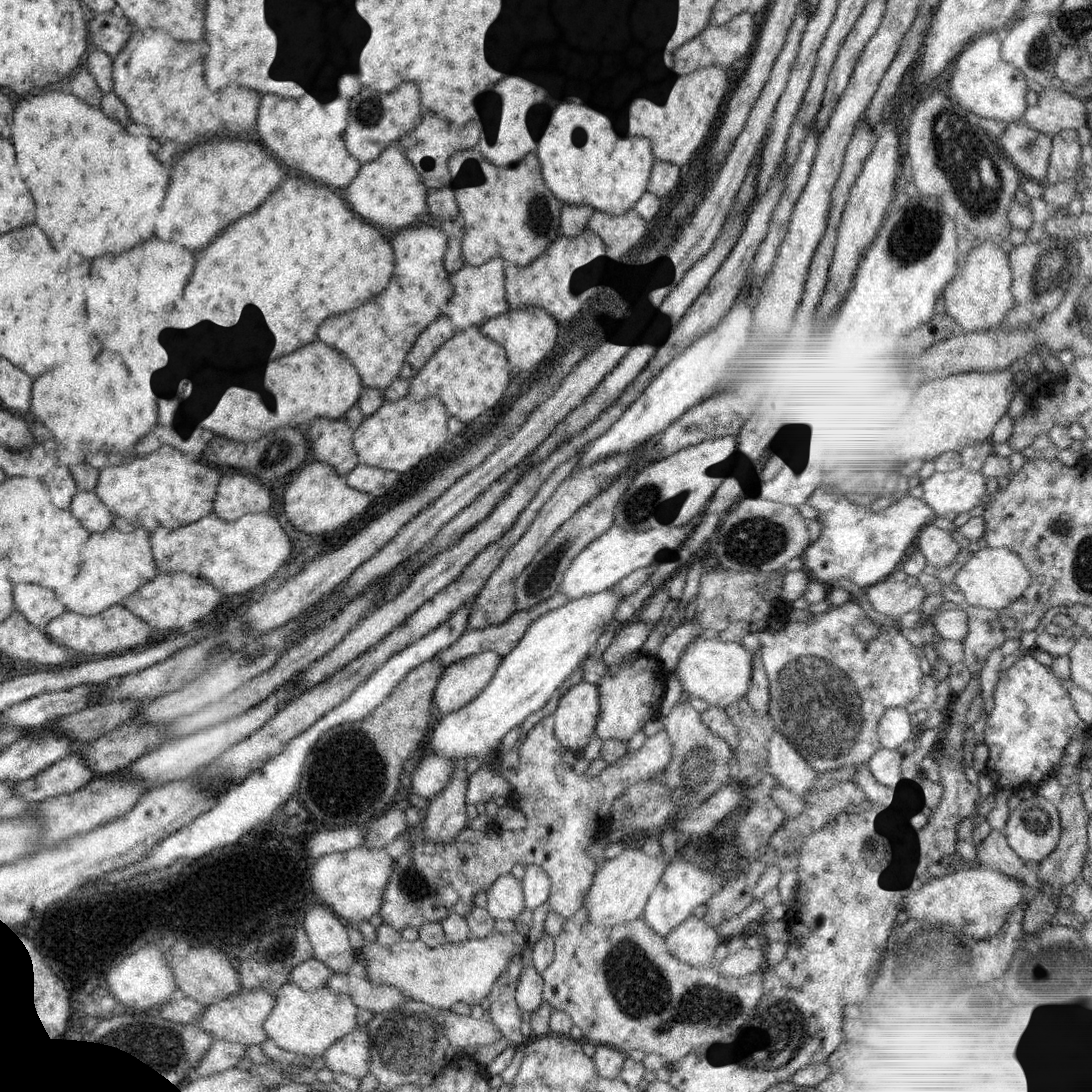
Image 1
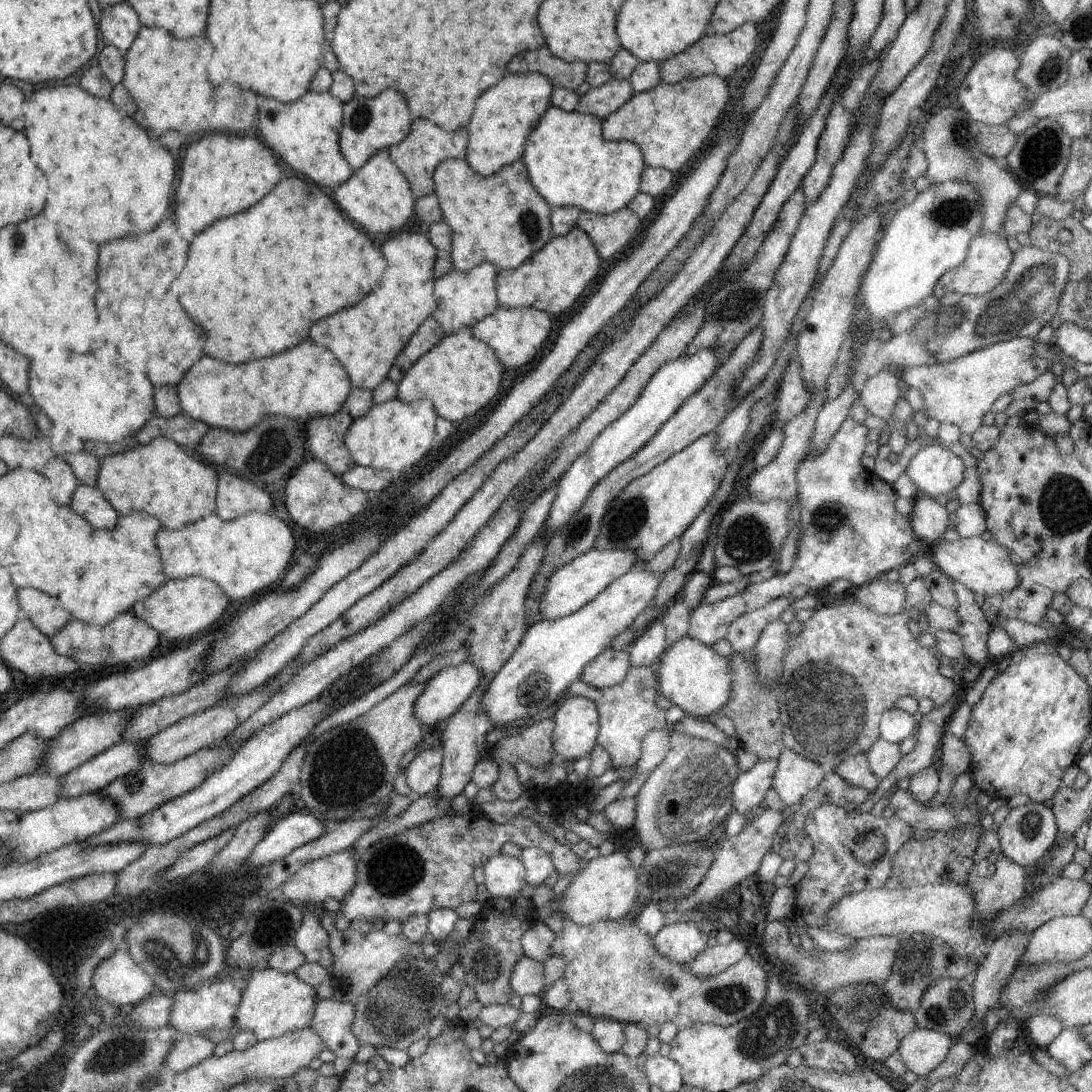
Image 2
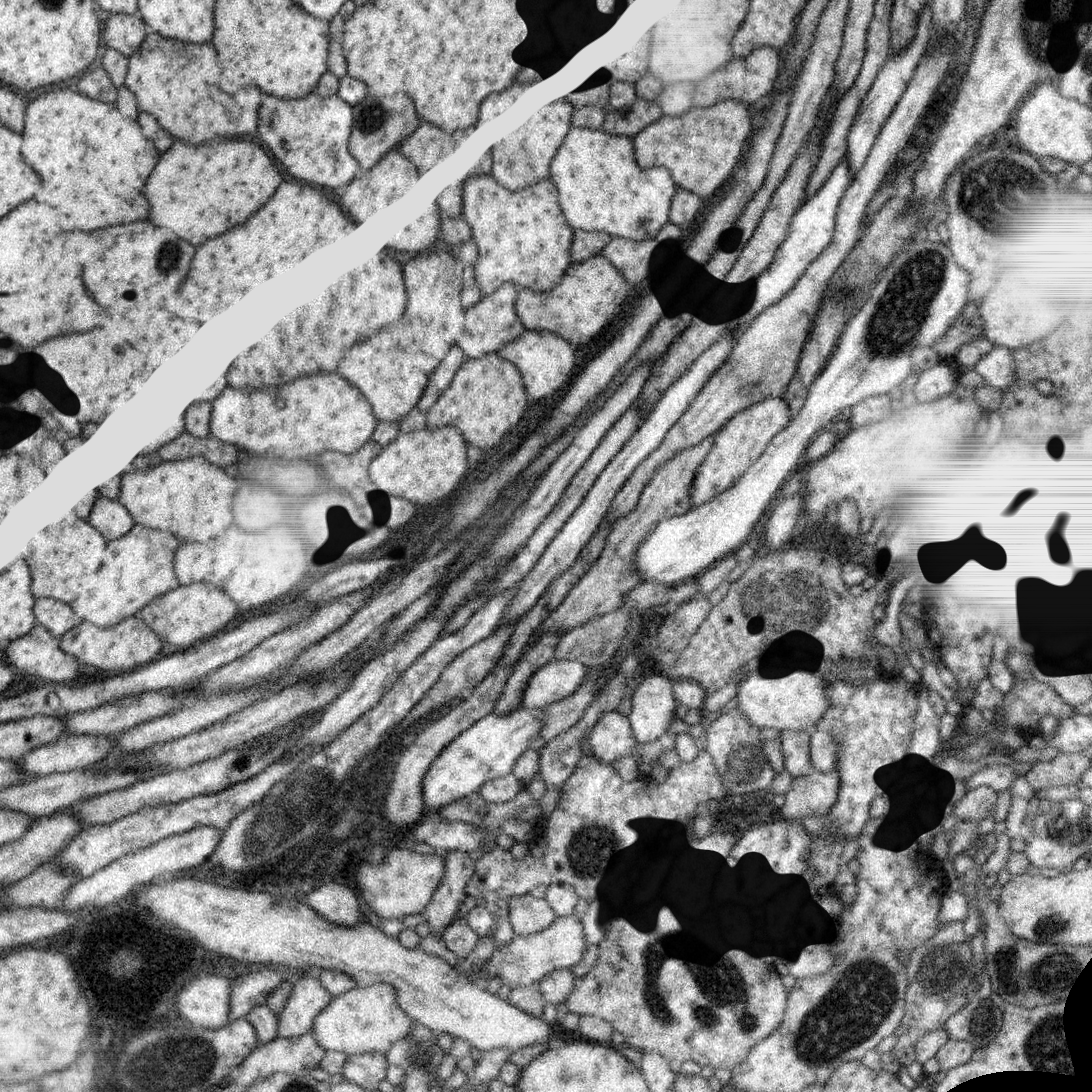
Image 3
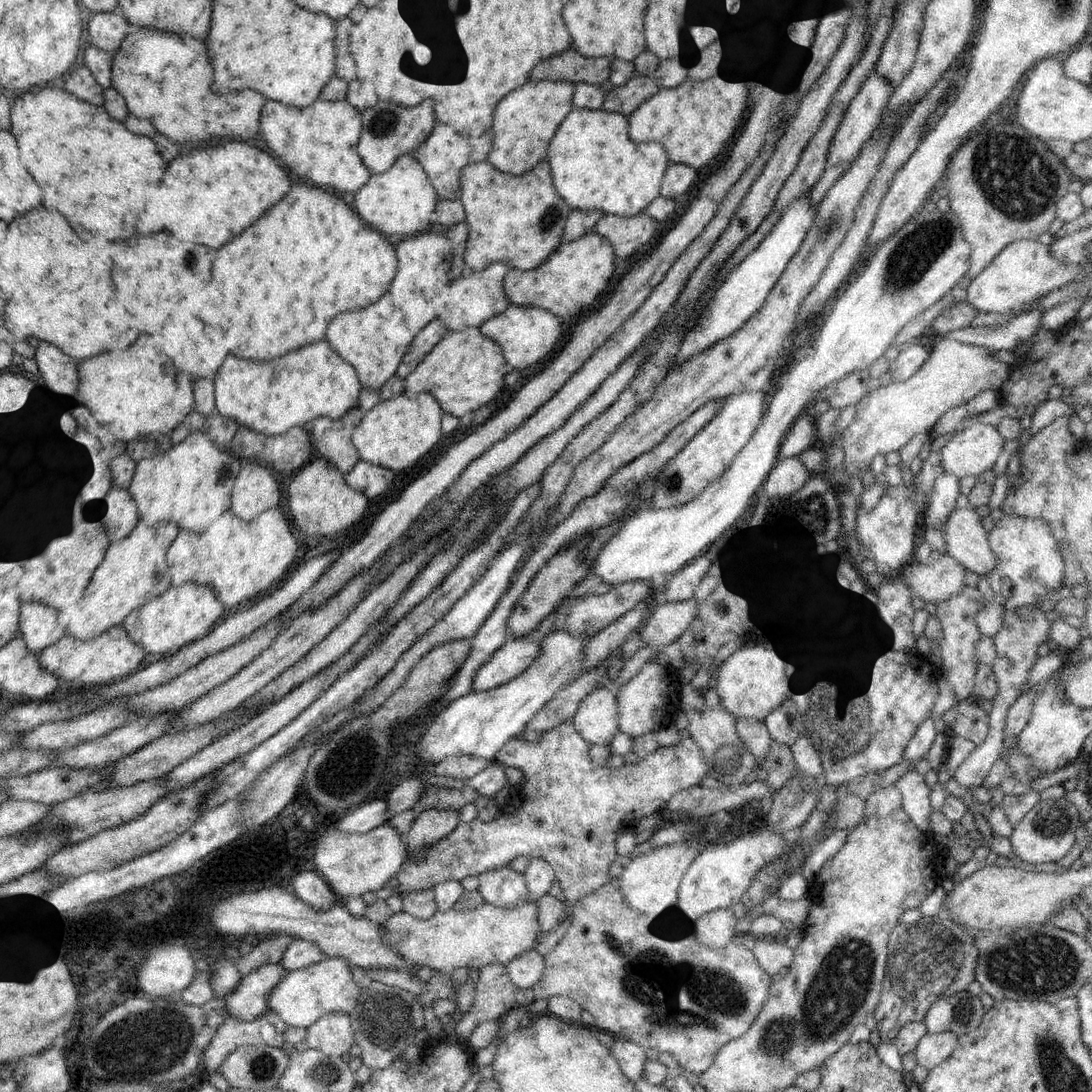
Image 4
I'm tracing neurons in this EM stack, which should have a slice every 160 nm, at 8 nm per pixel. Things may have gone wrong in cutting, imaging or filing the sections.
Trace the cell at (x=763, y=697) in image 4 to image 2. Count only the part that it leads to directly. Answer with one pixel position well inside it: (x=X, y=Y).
(x=691, y=675)

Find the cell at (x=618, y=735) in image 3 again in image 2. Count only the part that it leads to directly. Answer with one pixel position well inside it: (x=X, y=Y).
(x=577, y=721)

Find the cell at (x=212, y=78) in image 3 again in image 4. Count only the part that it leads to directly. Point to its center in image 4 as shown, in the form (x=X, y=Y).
(x=163, y=76)

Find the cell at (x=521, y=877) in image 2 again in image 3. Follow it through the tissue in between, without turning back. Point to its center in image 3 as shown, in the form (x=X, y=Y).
(x=528, y=916)

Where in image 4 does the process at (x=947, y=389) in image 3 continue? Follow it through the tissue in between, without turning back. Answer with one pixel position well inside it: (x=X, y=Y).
(x=907, y=363)

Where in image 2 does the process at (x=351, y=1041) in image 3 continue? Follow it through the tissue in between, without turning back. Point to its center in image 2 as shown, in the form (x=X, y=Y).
(x=276, y=1002)

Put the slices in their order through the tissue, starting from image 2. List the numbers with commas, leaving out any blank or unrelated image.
2, 1, 4, 3

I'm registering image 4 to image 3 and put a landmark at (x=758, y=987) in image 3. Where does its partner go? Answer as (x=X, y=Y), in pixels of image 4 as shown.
(x=744, y=982)

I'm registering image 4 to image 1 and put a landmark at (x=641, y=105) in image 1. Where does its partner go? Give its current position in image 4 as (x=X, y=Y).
(x=647, y=106)

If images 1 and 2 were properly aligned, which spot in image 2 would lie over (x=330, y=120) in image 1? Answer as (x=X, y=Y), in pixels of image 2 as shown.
(x=328, y=126)

